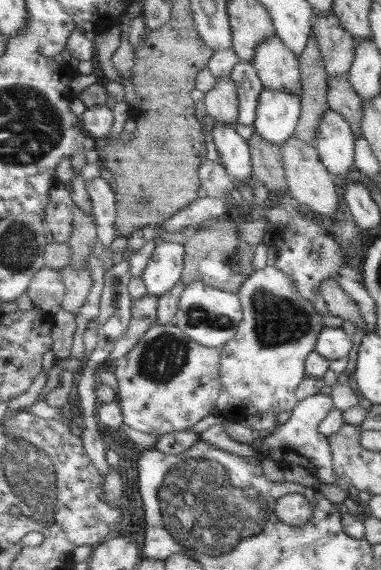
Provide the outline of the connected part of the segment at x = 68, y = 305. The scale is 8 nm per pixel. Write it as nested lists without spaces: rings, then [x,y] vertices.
[[[69,264],[60,269],[66,285],[66,294],[63,298],[62,309],[78,314],[85,305],[91,289],[93,289],[93,275],[89,268],[76,268]]]

